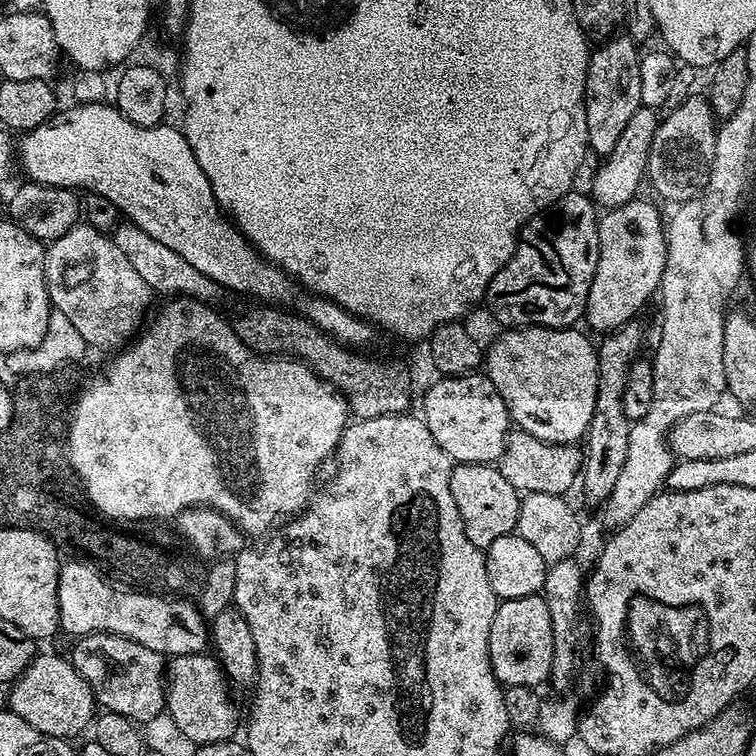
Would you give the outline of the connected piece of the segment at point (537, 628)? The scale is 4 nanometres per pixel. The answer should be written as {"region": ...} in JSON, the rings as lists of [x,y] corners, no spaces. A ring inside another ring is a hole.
{"region":[[[543,595],[510,598],[497,603],[494,622],[490,622],[490,660],[497,680],[505,689],[512,686],[539,689],[540,683],[543,680],[545,683],[551,677],[551,664],[554,662],[554,631],[550,626],[550,609],[546,607]]]}

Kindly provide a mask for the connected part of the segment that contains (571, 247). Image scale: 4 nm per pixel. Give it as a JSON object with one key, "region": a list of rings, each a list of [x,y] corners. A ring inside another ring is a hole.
{"region":[[[579,190],[567,192],[566,195],[557,200],[555,204],[547,207],[544,211],[539,212],[537,216],[533,216],[531,220],[525,224],[524,229],[520,231],[520,239],[516,241],[516,249],[512,257],[506,262],[506,266],[502,266],[502,270],[498,270],[498,274],[494,274],[494,278],[488,284],[486,293],[486,305],[492,311],[492,316],[498,323],[504,324],[505,329],[509,328],[571,328],[581,323],[584,311],[586,310],[586,302],[590,294],[590,282],[594,282],[594,270],[598,266],[598,208],[594,203],[591,195],[584,196]]]}

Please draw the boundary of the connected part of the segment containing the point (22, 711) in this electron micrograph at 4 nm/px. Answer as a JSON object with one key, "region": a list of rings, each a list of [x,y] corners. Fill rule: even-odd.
{"region":[[[43,652],[33,656],[30,666],[26,666],[24,673],[7,689],[6,704],[11,712],[22,718],[22,722],[26,722],[26,726],[34,726],[34,730],[47,736],[71,741],[72,736],[89,731],[98,712],[96,696],[67,655]]]}

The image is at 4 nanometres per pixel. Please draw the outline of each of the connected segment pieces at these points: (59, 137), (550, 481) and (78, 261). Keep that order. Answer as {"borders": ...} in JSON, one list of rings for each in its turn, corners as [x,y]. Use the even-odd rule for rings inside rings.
{"borders":[[[[108,102],[82,104],[74,108],[57,111],[47,122],[23,133],[18,140],[18,164],[24,167],[29,181],[46,187],[62,187],[81,190],[85,193],[102,195],[116,207],[121,217],[127,218],[136,227],[142,229],[154,242],[174,250],[178,258],[190,262],[198,274],[206,274],[221,289],[229,288],[232,292],[245,292],[253,296],[253,301],[267,302],[272,306],[288,306],[298,293],[297,285],[291,276],[265,260],[255,246],[240,233],[239,228],[220,211],[220,204],[210,190],[194,150],[184,137],[179,127],[171,128],[168,122],[155,124],[152,128],[134,126],[130,118],[122,115],[115,106]]],[[[519,430],[509,431],[504,453],[498,461],[502,478],[521,494],[537,492],[564,496],[582,472],[582,452],[576,444],[551,444]]],[[[87,222],[76,223],[66,234],[47,245],[44,253],[44,273],[48,300],[53,309],[66,314],[66,319],[78,329],[78,334],[82,334],[84,341],[93,349],[100,348],[103,344],[127,345],[141,331],[146,313],[153,307],[152,288],[142,282],[138,270],[134,270],[134,266],[130,266],[130,261],[126,259],[126,254],[118,250],[115,239]]]]}

